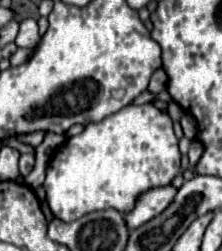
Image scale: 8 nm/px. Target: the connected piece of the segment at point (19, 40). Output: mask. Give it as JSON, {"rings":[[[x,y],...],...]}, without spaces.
{"rings":[[[28,18],[28,20],[20,22],[20,32],[16,36],[16,44],[20,48],[36,48],[38,42],[40,42],[40,34],[38,34],[36,20]]]}

